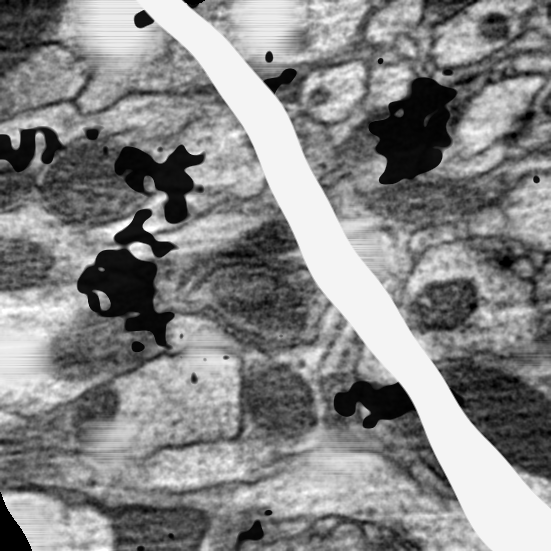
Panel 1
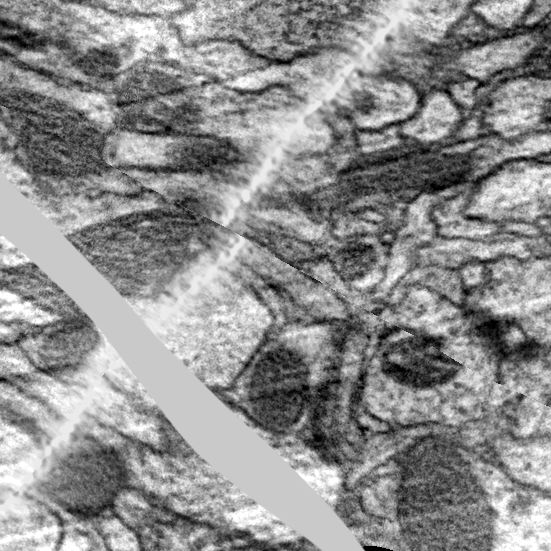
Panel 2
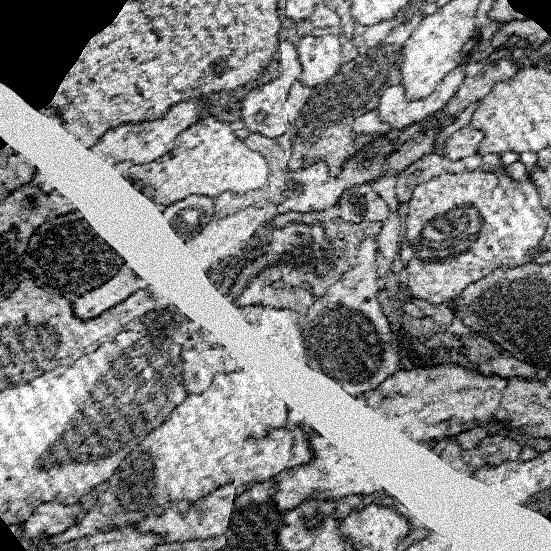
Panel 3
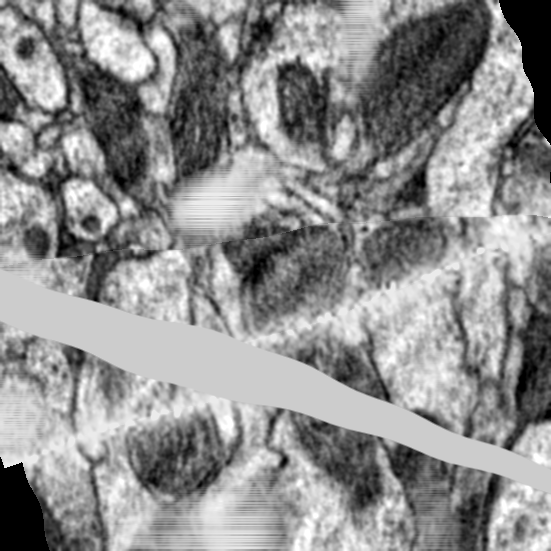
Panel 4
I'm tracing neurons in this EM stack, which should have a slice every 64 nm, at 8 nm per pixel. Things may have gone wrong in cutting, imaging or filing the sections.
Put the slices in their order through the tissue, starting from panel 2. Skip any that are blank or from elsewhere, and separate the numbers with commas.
2, 3, 1, 4

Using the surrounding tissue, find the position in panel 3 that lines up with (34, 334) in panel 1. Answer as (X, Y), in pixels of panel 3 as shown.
(54, 424)

